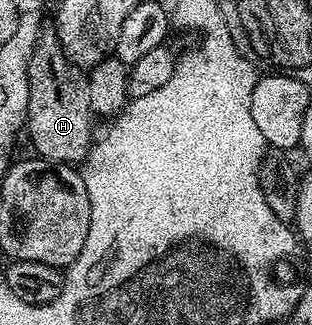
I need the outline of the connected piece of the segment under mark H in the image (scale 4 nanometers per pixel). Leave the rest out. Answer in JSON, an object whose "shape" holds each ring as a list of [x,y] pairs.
{"shape":[[[50,30],[43,31],[28,66],[28,106],[24,121],[25,131],[30,131],[30,144],[41,159],[74,166],[85,161],[89,154],[90,131],[96,117],[90,108],[86,78],[87,73],[63,52],[57,35]]]}

